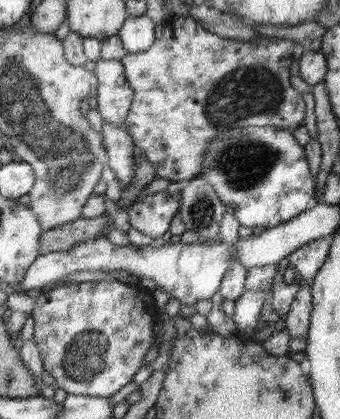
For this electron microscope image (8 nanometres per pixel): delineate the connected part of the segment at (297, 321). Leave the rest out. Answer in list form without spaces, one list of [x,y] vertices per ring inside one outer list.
[[[311,283],[302,286],[296,294],[290,310],[284,318],[285,327],[288,328],[291,338],[307,339],[310,314],[312,312],[312,288]]]

